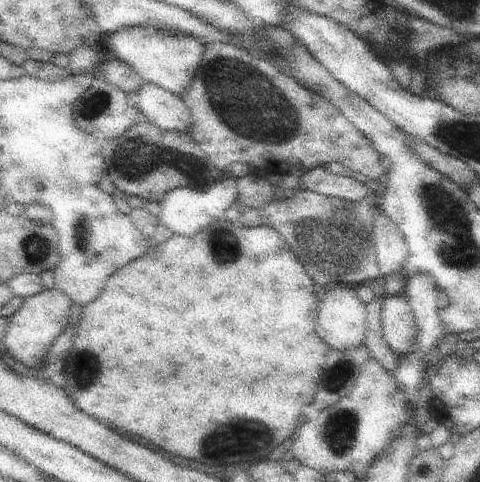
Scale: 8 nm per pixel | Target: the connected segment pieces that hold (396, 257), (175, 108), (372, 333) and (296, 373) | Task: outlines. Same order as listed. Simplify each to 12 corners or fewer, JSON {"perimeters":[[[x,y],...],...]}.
{"perimeters":[[[381,211],[373,243],[381,276],[403,272],[409,246]],[[145,82],[138,106],[154,126],[188,132],[181,96]],[[383,297],[367,303],[368,350],[390,374],[399,354],[383,333]],[[274,228],[174,233],[77,309],[63,389],[214,466],[331,349]]]}

